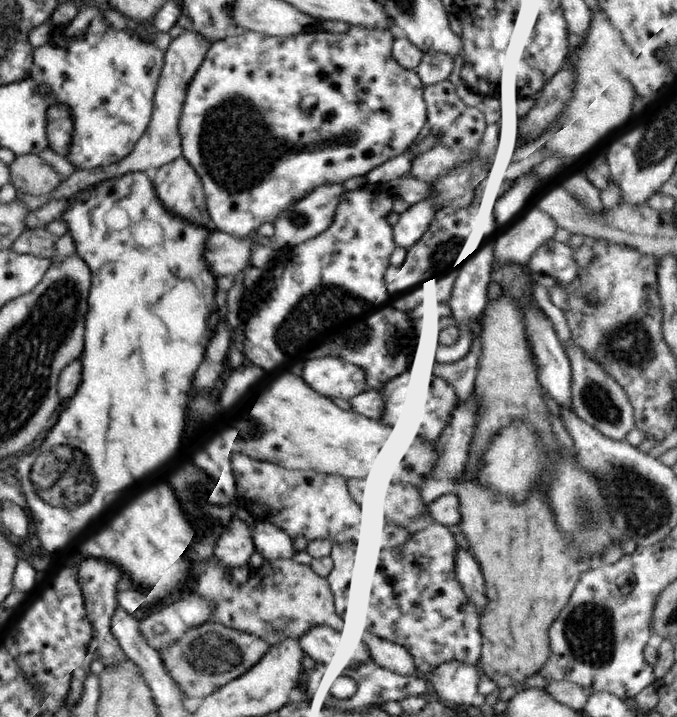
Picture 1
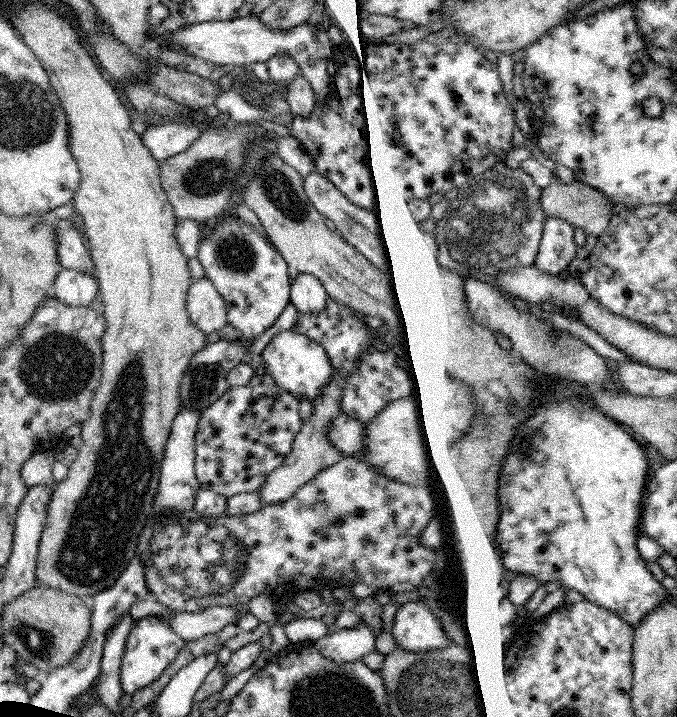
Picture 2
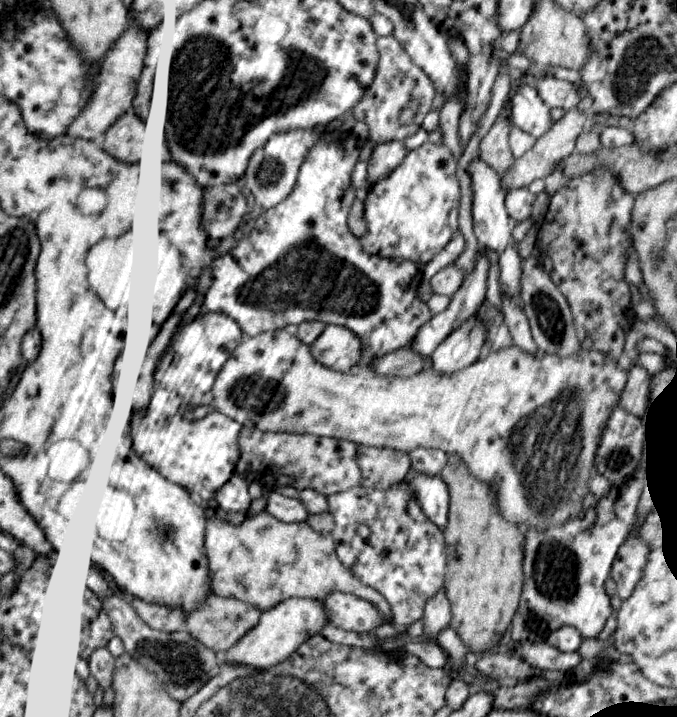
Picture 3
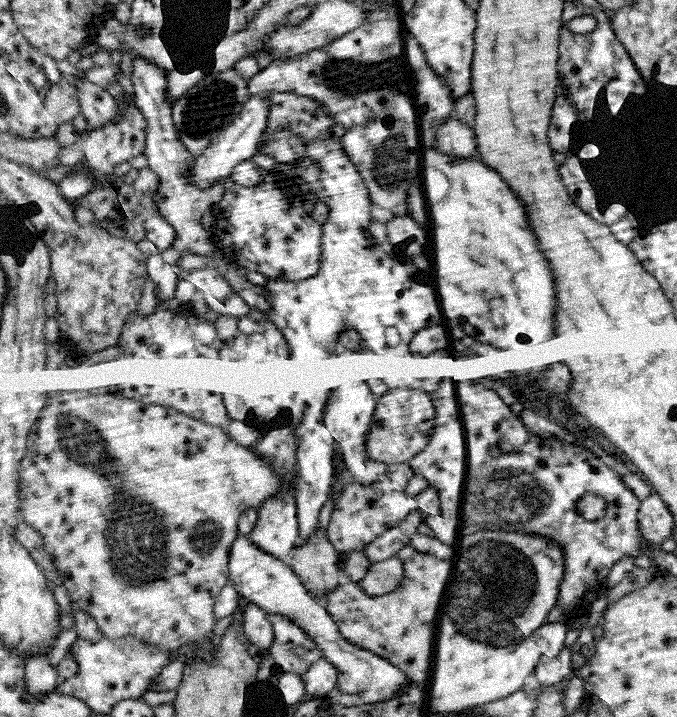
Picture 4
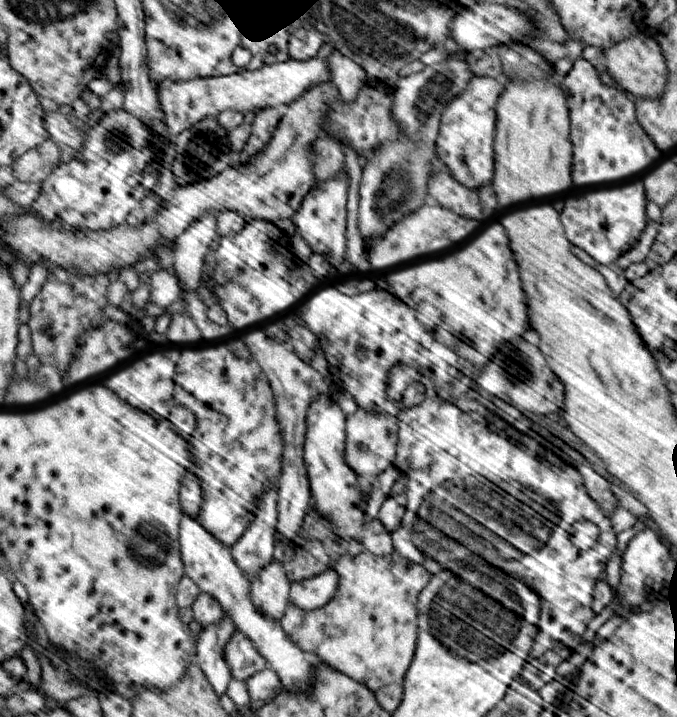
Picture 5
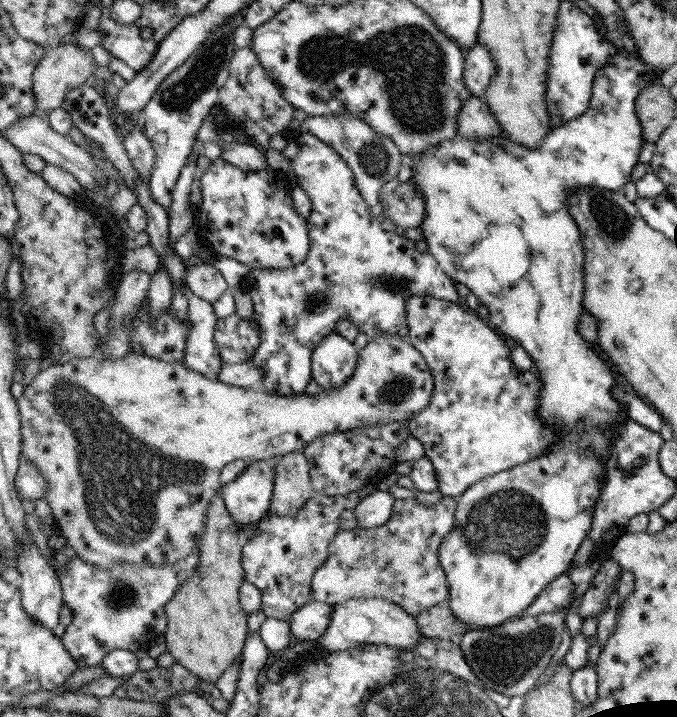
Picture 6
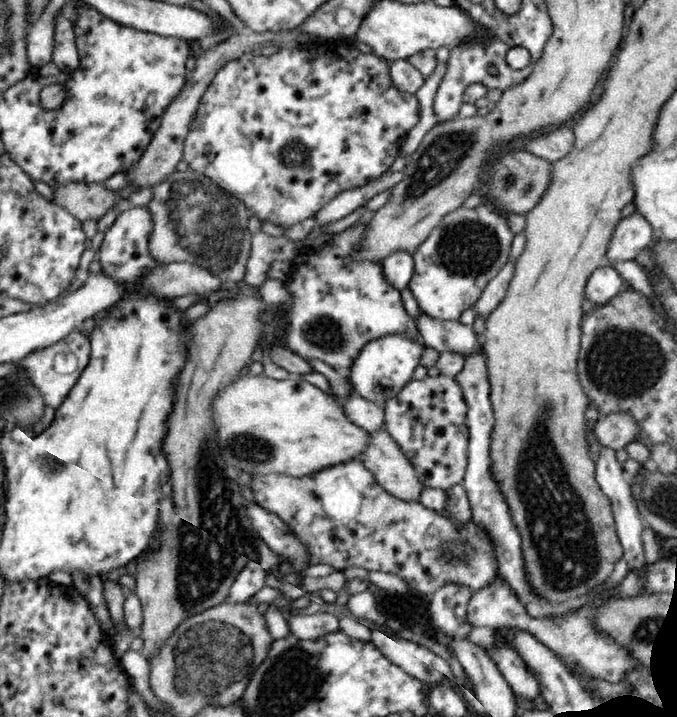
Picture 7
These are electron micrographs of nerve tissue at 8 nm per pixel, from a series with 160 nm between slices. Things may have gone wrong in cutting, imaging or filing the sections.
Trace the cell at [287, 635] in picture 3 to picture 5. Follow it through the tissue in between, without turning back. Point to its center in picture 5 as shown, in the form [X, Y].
[212, 565]

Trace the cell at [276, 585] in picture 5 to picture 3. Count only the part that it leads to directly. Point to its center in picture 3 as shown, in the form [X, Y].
[381, 468]

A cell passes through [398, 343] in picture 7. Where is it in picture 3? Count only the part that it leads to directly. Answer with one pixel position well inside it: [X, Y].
[334, 347]

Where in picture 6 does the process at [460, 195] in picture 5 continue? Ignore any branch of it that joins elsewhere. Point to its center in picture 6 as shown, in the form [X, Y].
[476, 122]

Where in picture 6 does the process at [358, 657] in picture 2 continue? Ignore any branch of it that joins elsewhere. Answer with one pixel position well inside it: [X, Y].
[312, 621]

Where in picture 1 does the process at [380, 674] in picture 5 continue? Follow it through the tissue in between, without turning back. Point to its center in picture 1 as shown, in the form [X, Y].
[282, 599]

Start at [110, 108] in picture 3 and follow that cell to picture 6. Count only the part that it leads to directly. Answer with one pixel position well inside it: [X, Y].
[481, 66]

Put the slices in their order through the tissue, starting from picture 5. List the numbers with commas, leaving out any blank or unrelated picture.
5, 4, 6, 3, 1, 7, 2

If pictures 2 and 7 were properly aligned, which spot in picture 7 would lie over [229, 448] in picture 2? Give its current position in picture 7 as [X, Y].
[442, 438]

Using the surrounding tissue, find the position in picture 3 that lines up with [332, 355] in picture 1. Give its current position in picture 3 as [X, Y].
[344, 318]

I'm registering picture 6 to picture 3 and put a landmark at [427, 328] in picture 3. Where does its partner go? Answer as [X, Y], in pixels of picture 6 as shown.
[231, 338]

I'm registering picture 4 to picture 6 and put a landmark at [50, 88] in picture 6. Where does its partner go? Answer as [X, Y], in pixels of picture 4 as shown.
[58, 97]

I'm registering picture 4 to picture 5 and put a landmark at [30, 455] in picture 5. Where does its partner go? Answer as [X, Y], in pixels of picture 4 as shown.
[80, 478]

